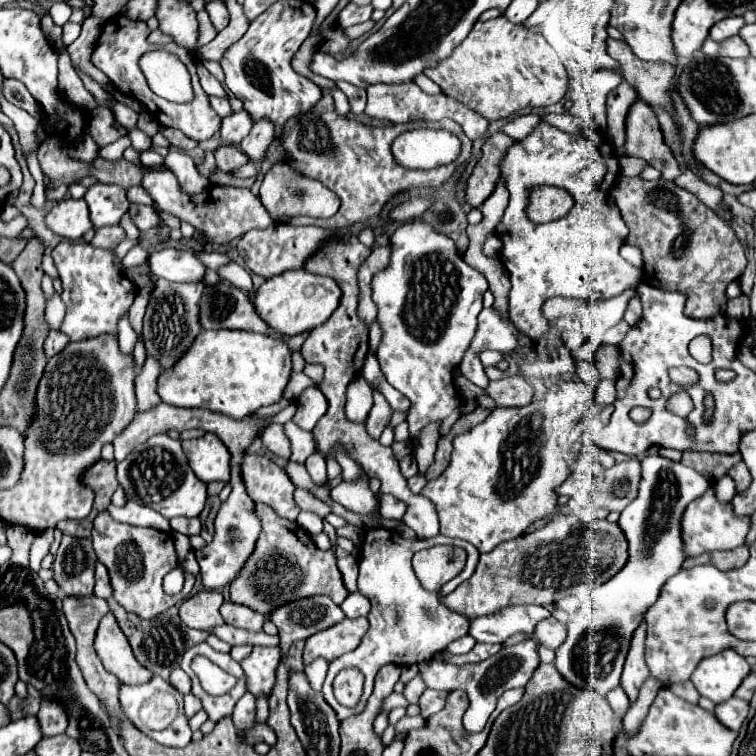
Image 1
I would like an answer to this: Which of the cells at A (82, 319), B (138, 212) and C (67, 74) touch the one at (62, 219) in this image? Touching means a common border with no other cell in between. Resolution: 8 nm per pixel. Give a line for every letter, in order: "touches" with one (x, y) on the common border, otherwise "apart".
A: touches (73, 240)
B: apart
C: apart

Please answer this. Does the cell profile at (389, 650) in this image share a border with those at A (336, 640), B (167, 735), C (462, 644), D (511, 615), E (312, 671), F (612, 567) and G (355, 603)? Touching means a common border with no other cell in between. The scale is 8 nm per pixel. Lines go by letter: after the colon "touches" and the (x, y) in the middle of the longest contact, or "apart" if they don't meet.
A: touches (359, 642)
B: apart
C: touches (453, 641)
D: touches (469, 626)
E: touches (325, 676)
F: touches (457, 587)
G: touches (368, 598)

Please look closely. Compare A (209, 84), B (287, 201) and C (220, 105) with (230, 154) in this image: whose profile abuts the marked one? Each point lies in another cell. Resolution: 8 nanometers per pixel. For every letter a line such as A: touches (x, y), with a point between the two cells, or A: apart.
A: apart
B: apart
C: apart

